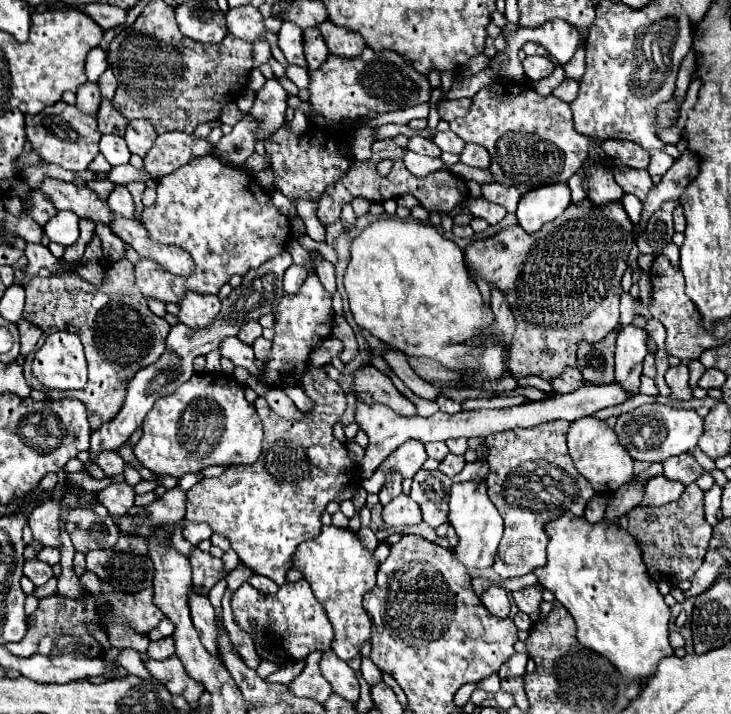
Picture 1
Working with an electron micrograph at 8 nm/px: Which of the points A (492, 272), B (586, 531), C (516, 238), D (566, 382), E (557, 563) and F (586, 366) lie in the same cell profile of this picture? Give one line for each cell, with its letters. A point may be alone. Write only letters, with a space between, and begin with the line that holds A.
A C
B E
D
F

